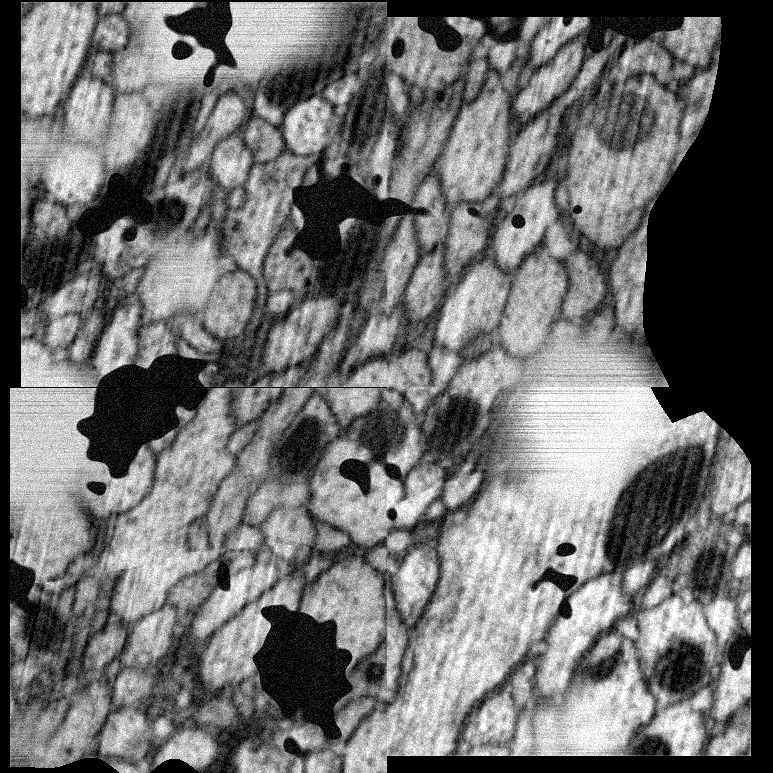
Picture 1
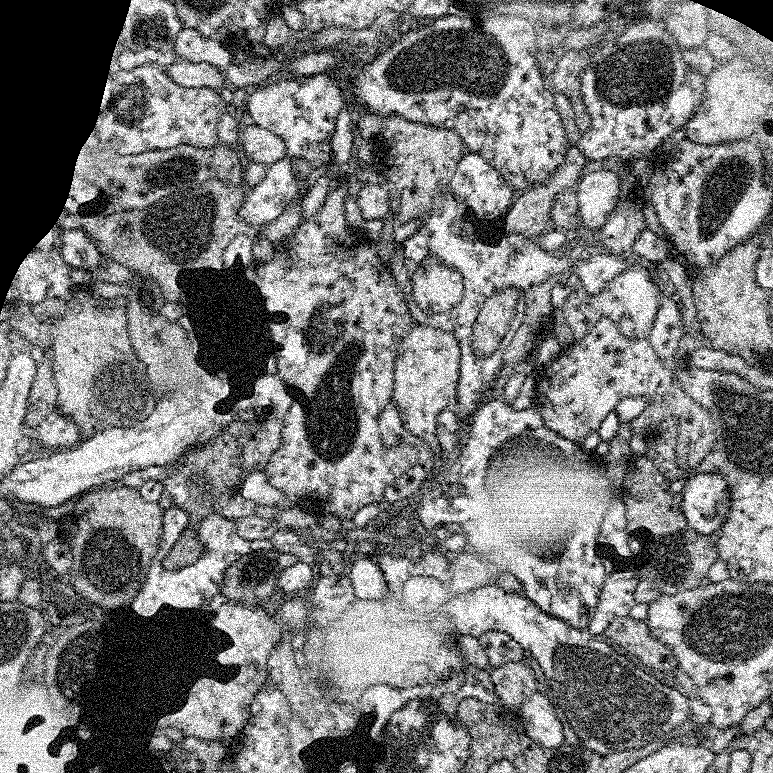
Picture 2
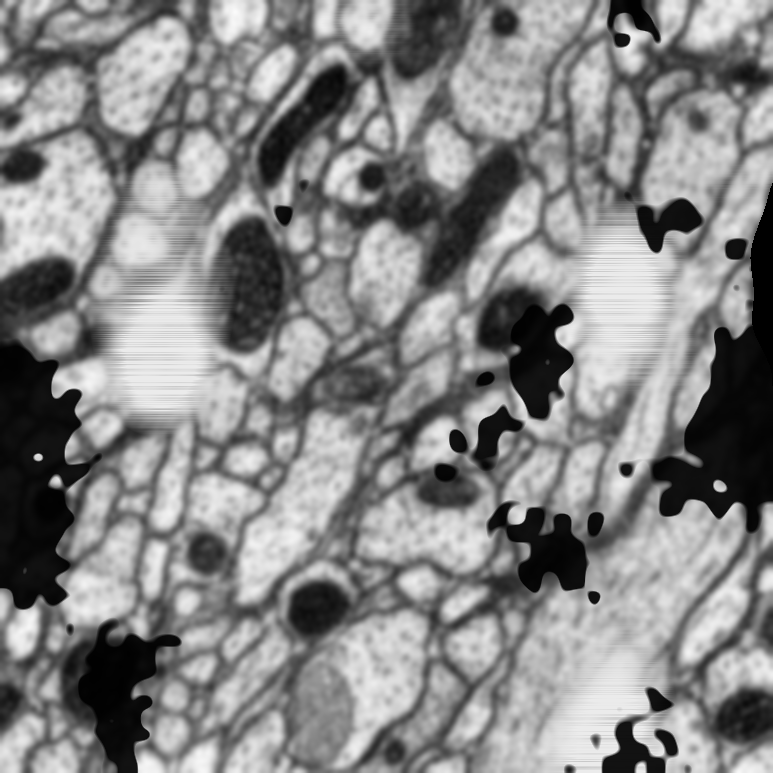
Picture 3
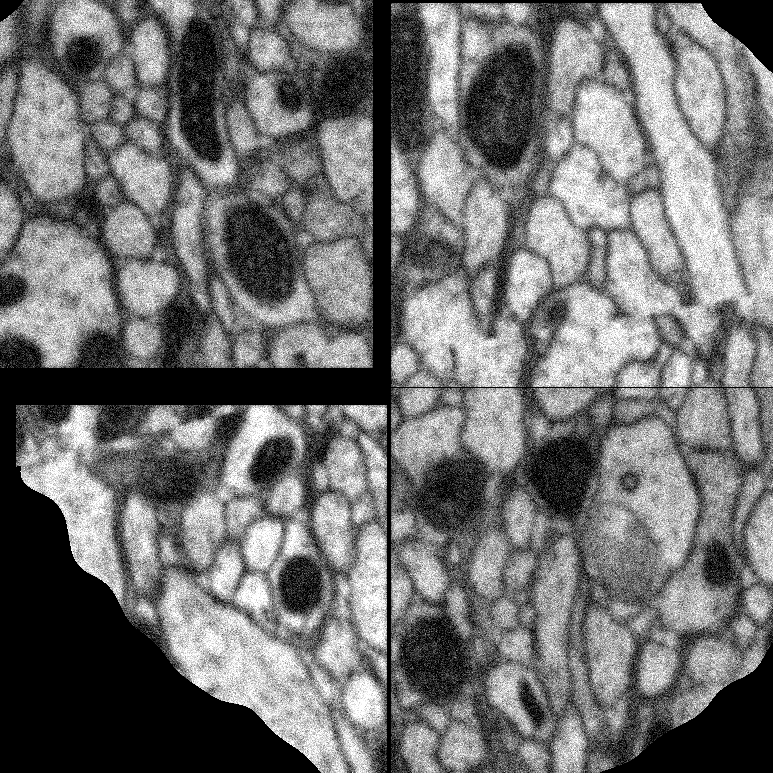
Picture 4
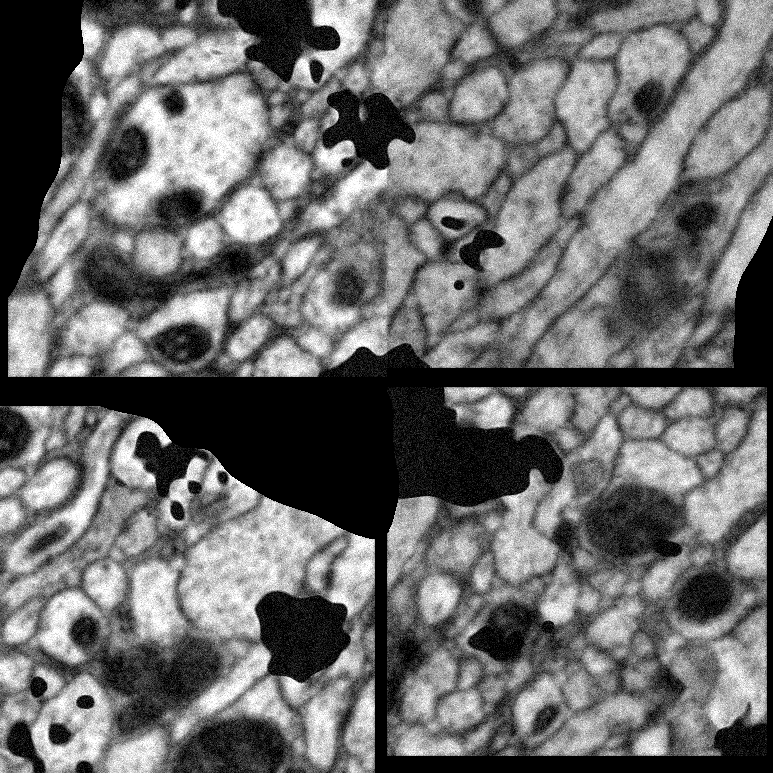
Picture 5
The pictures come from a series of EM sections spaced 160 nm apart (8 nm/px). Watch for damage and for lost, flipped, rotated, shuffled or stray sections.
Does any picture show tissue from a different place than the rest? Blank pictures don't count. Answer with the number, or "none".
2

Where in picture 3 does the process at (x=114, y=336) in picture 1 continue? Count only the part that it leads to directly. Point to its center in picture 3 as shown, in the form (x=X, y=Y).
(x=170, y=500)

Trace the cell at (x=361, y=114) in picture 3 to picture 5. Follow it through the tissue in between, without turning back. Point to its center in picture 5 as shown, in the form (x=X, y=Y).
(x=141, y=534)

